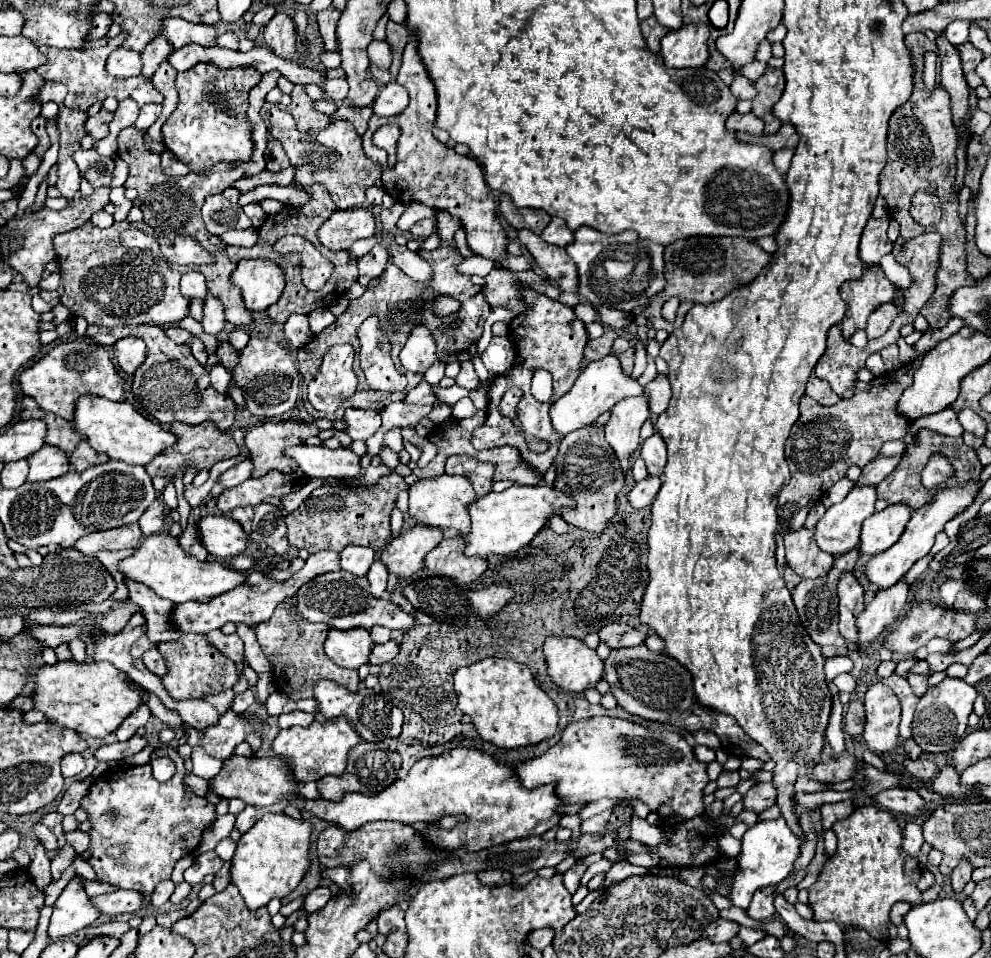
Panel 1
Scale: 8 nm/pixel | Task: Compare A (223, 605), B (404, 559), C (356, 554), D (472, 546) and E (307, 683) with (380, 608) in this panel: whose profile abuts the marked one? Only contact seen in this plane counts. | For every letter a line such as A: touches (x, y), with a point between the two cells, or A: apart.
A: touches (314, 578)
B: apart
C: touches (352, 574)
D: apart
E: touches (314, 622)

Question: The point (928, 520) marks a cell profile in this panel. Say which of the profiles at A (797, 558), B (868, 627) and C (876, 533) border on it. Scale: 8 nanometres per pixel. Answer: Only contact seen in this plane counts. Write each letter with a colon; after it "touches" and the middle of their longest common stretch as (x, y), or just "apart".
A: apart
B: touches (891, 585)
C: touches (898, 538)

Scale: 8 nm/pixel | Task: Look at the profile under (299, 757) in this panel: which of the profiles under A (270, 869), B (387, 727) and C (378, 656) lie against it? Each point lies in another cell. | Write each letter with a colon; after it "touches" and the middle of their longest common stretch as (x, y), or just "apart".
A: apart
B: touches (346, 721)
C: apart

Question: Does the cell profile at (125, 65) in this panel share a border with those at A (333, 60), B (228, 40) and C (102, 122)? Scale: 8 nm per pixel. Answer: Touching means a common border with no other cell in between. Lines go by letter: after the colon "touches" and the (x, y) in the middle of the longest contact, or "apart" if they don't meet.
A: apart
B: apart
C: apart

